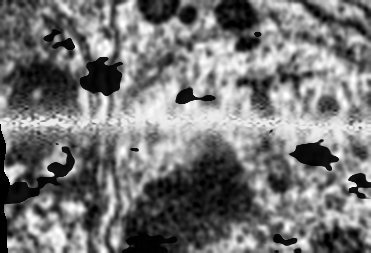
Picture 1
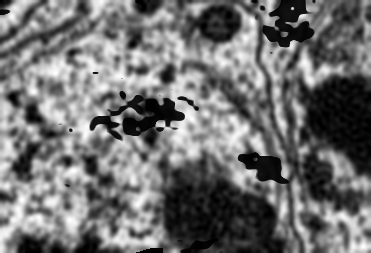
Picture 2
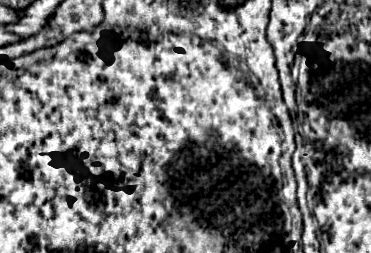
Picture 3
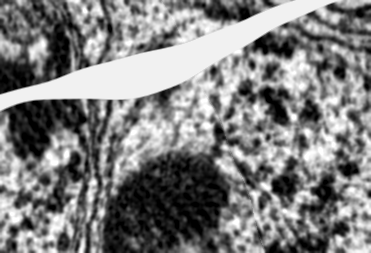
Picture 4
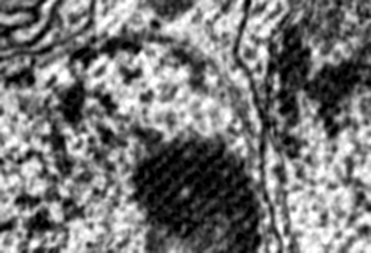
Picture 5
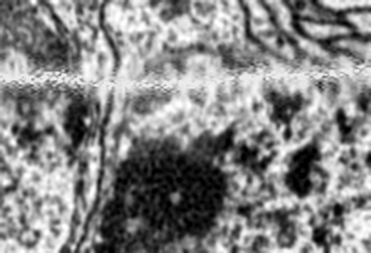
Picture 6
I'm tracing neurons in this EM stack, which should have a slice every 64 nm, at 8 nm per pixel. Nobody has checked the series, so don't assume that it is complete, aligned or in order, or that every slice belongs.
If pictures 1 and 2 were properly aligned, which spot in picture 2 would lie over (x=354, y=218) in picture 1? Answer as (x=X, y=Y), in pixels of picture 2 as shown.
(x=60, y=217)

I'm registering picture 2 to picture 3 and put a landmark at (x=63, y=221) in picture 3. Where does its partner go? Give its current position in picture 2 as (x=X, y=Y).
(x=60, y=218)

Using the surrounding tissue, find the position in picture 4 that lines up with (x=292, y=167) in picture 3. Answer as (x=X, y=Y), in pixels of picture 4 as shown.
(x=94, y=188)

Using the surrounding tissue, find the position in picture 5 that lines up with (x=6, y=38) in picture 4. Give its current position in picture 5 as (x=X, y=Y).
(x=344, y=42)

